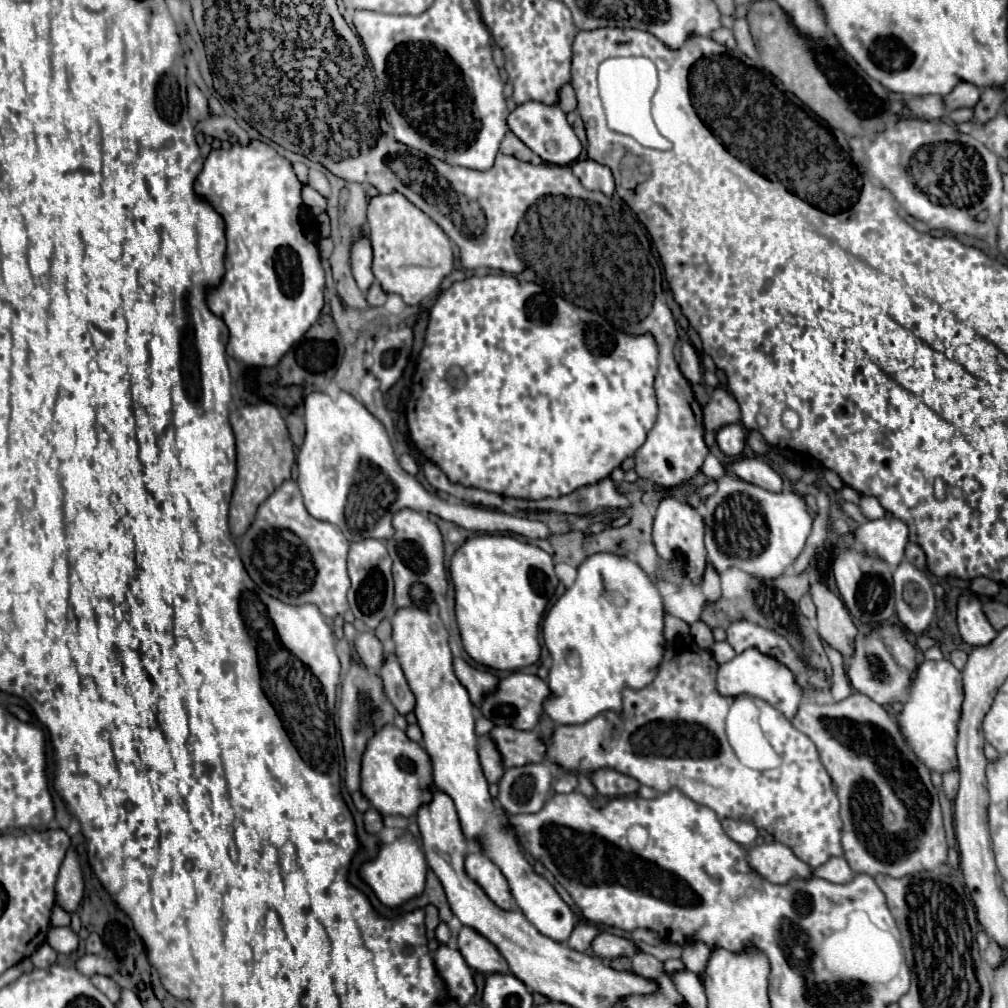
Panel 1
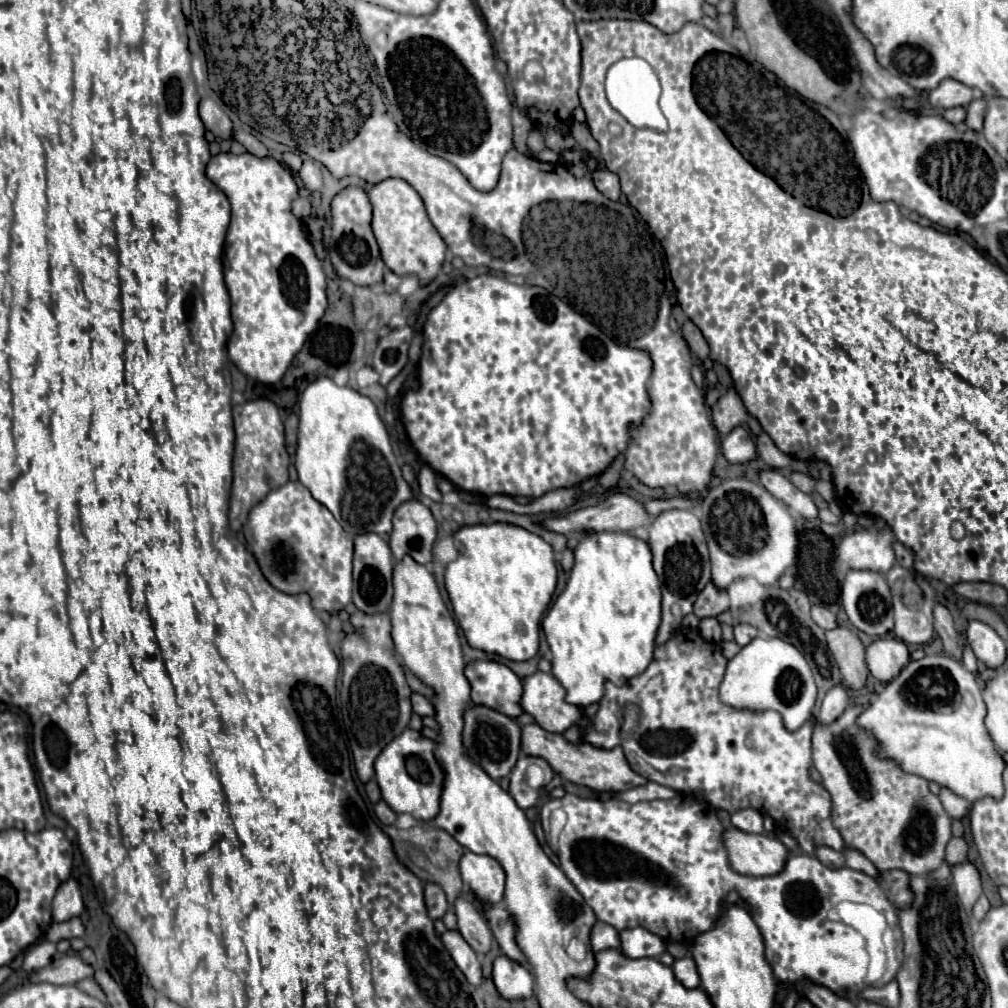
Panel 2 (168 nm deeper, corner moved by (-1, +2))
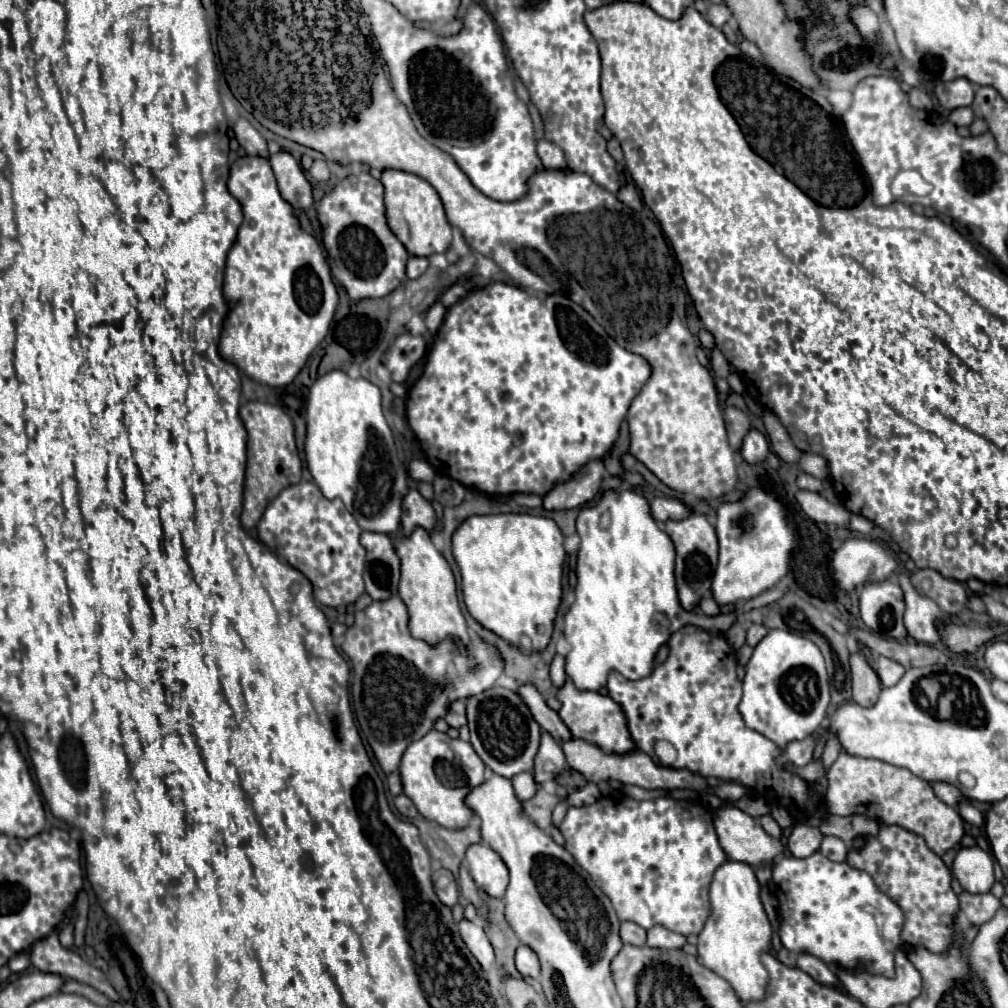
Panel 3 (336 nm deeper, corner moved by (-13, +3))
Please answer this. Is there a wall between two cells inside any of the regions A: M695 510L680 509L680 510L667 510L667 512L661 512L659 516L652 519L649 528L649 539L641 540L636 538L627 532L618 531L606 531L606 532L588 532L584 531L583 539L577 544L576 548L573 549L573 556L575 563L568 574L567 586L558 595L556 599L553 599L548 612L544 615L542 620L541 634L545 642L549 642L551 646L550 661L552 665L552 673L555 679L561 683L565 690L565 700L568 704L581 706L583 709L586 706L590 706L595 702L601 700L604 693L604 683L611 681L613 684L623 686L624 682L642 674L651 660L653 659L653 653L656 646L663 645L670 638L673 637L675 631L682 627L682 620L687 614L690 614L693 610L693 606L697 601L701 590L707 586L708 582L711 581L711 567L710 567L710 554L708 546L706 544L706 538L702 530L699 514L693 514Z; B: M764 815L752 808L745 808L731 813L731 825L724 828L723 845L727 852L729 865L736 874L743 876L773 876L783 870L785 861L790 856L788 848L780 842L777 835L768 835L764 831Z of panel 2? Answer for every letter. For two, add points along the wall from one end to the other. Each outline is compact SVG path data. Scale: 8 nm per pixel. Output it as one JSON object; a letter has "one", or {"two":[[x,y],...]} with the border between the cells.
{"A":{"two":[[648,541],[652,567],[658,578],[661,592],[661,619],[654,637],[656,645]]},"B":{"two":[[732,826],[747,832],[765,832]]}}

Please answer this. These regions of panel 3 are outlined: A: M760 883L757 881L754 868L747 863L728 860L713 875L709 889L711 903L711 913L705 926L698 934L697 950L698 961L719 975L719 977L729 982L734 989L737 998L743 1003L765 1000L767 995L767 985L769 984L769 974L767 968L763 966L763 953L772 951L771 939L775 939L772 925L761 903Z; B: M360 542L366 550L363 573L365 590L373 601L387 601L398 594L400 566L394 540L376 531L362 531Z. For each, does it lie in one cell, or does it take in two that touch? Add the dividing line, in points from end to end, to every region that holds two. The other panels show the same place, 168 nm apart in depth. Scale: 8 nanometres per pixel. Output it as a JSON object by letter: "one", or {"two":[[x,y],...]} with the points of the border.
{"A":"one","B":"one"}

